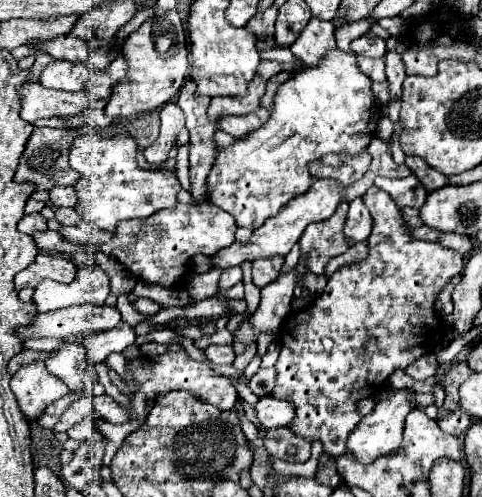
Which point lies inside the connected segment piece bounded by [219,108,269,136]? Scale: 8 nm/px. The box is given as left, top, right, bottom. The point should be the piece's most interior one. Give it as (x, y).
(235, 126)

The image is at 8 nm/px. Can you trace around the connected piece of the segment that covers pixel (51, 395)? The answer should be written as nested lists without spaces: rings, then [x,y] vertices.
[[[43,362],[21,366],[11,378],[11,390],[21,414],[31,422],[39,420],[51,402],[67,394],[67,386],[51,376]]]

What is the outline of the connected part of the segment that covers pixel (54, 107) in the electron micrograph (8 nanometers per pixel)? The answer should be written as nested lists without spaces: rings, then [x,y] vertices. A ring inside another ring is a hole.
[[[25,82],[19,86],[21,112],[19,116],[33,124],[39,118],[51,116],[75,116],[89,106],[89,96],[85,90],[79,92],[57,92],[41,86],[39,82]]]

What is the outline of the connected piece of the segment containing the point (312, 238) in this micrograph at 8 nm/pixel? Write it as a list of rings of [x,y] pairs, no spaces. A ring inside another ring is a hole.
[[[341,202],[341,206],[337,206],[333,212],[333,218],[307,226],[305,234],[301,236],[301,252],[307,256],[307,266],[313,274],[323,274],[327,262],[333,256],[349,250],[349,242],[343,236],[347,208],[349,204]]]

